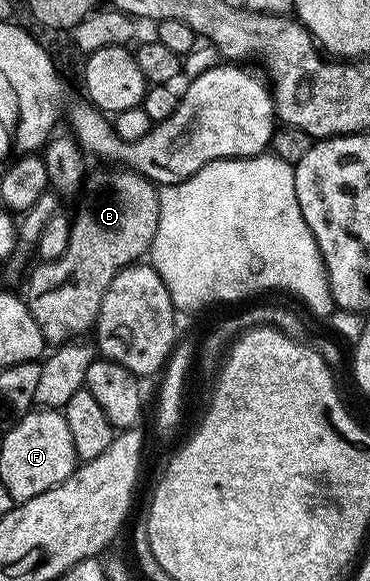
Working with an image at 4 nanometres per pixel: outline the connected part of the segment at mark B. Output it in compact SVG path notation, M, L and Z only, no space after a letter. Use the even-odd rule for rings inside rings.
M99 166L84 179L83 201L73 212L69 246L61 258L36 263L27 280L25 299L33 322L48 345L86 337L94 329L101 298L122 268L142 261L157 234L159 188L132 168ZM95 172L95 173L94 173Z

